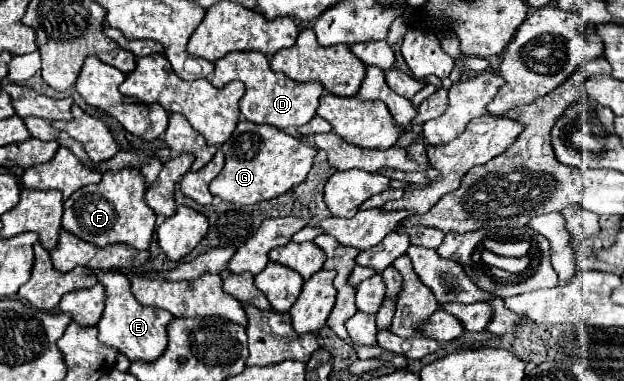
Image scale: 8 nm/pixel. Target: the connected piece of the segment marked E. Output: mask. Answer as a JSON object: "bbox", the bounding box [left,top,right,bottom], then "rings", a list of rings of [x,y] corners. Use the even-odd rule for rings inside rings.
{"bbox":[93,271,173,361],"rings":[[[99,271],[93,275],[97,283],[105,287],[105,311],[101,315],[101,321],[97,323],[99,341],[119,349],[123,355],[127,355],[129,361],[155,361],[159,355],[163,355],[167,347],[167,323],[173,319],[173,315],[169,311],[137,303],[131,293],[131,283],[123,273]]]}

